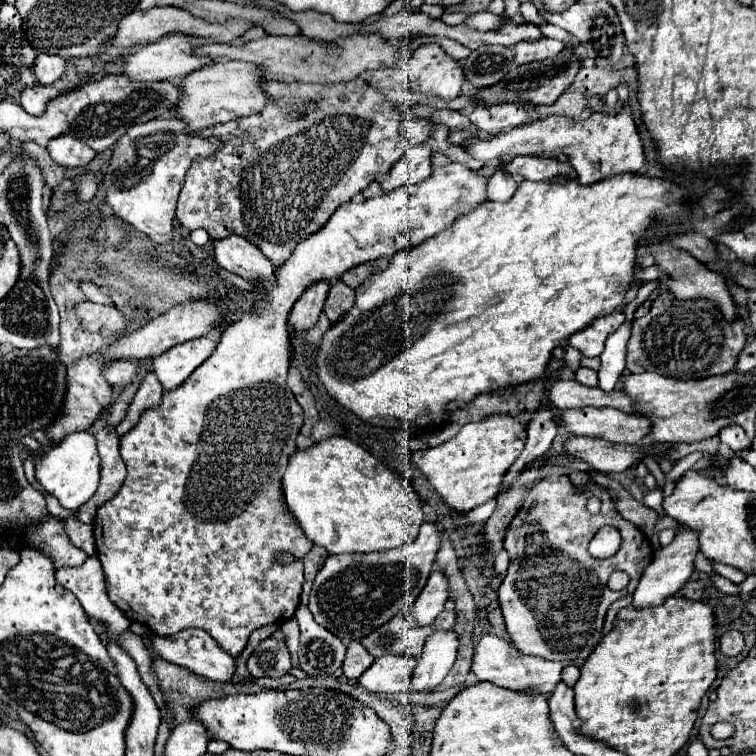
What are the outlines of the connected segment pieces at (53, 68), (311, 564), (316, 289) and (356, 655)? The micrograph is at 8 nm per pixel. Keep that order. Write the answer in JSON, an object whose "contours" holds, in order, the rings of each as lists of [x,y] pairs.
{"contours":[[[[38,55],[38,61],[34,63],[34,77],[40,85],[52,85],[54,81],[62,79],[66,73],[66,59],[56,55]]],[[[314,545],[314,547],[310,549],[310,553],[308,553],[306,557],[302,557],[302,563],[304,563],[304,567],[306,567],[306,569],[304,569],[304,587],[302,587],[302,595],[300,595],[300,603],[302,603],[302,605],[308,605],[308,595],[310,595],[314,577],[316,577],[316,573],[318,573],[318,569],[322,569],[322,565],[324,565],[324,561],[326,561],[328,555],[330,555],[330,553],[328,553],[324,547]]],[[[318,281],[304,291],[304,295],[296,301],[296,305],[290,313],[290,321],[292,321],[294,331],[310,331],[318,323],[328,289],[330,289],[330,283]]],[[[352,641],[346,651],[346,659],[342,663],[342,673],[348,679],[358,679],[370,665],[374,663],[374,657],[366,653],[364,645],[360,641]]]]}

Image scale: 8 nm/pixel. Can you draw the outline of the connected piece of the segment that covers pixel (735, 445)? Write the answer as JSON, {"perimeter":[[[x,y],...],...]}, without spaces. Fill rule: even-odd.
{"perimeter":[[[728,425],[726,429],[720,429],[718,435],[724,443],[724,449],[728,447],[730,451],[744,451],[744,449],[752,447],[752,439],[738,425]]]}

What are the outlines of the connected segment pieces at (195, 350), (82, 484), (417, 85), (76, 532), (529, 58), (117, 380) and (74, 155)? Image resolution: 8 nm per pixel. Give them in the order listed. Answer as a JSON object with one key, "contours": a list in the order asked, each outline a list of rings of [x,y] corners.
{"contours":[[[[206,335],[200,339],[192,339],[180,343],[160,357],[154,359],[154,373],[158,375],[164,389],[176,389],[182,385],[194,369],[198,369],[216,349],[216,339]]],[[[88,431],[70,433],[56,447],[48,449],[44,455],[38,457],[34,477],[40,483],[40,487],[48,495],[56,497],[64,509],[78,511],[96,493],[100,481],[100,457],[96,451],[96,437]]],[[[436,43],[420,45],[408,57],[406,65],[412,65],[408,87],[416,95],[432,91],[442,99],[454,99],[460,95],[466,81],[460,63],[446,55],[446,51]]],[[[66,517],[62,521],[64,521],[64,529],[66,529],[70,541],[76,547],[84,549],[88,555],[94,555],[96,553],[96,545],[94,545],[94,535],[92,535],[92,525],[80,523],[76,517]]],[[[542,37],[538,41],[522,41],[516,45],[516,57],[514,61],[518,65],[524,65],[524,63],[532,63],[532,61],[542,61],[542,59],[550,59],[550,57],[556,57],[560,51],[562,51],[564,43],[562,41],[556,41],[556,39],[548,39],[548,37]]],[[[118,359],[118,361],[112,361],[112,363],[104,365],[102,375],[106,377],[106,381],[110,385],[130,385],[132,379],[136,377],[136,369],[138,369],[136,361]]],[[[66,133],[62,137],[56,137],[54,141],[50,141],[48,151],[50,151],[52,159],[64,167],[84,167],[96,155],[94,149],[90,149],[88,145],[82,145],[82,141],[78,141],[76,137],[70,137]]]]}

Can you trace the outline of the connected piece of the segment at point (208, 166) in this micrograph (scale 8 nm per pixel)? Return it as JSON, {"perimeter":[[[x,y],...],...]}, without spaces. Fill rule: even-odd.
{"perimeter":[[[396,67],[364,71],[358,79],[330,85],[262,81],[262,91],[270,97],[264,111],[194,133],[200,137],[218,137],[222,149],[218,149],[214,157],[194,159],[180,191],[176,217],[188,231],[206,229],[210,239],[222,239],[230,233],[240,235],[280,267],[294,247],[304,237],[322,229],[342,203],[350,201],[380,175],[388,173],[406,149],[430,139],[436,125],[430,117],[416,115],[410,109],[396,109],[400,99],[394,87],[406,83],[406,79],[402,69]],[[308,103],[314,103],[314,109],[302,115]]]}

